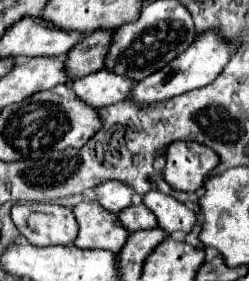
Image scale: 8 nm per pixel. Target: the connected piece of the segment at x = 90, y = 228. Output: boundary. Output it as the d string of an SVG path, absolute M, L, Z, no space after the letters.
M81 202L73 208L73 212L79 222L79 234L73 242L75 246L119 252L123 242L127 242L129 232L119 226L117 214L103 210L97 202Z

